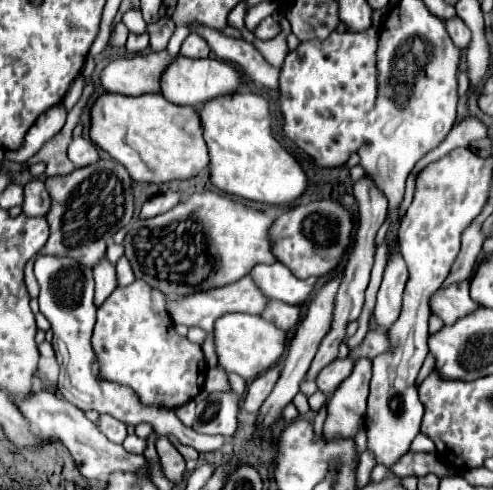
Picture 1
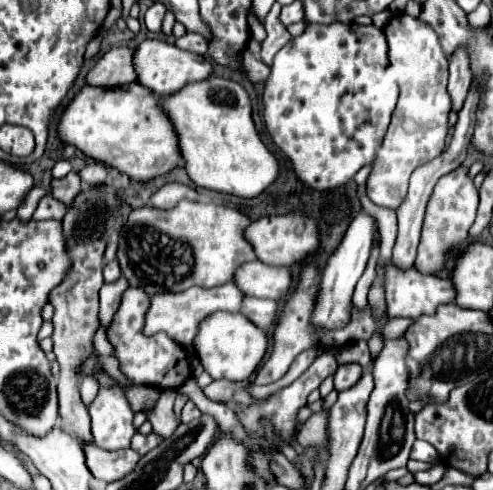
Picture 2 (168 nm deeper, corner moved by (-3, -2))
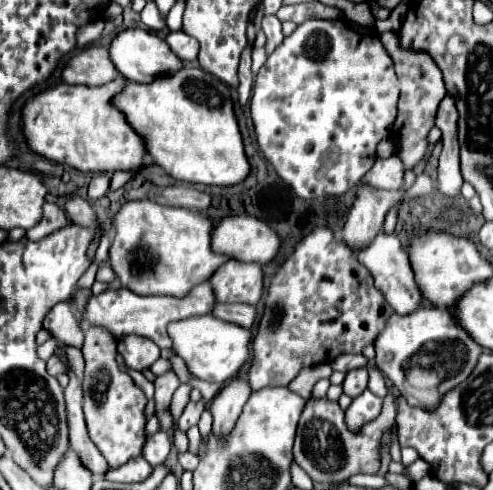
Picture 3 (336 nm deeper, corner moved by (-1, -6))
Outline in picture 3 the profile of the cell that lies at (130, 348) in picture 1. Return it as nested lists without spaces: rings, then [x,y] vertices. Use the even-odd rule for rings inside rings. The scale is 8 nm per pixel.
[[[124,335],[120,337],[118,353],[124,357],[126,367],[134,371],[144,371],[158,359],[160,349],[156,347],[156,343],[140,335]]]

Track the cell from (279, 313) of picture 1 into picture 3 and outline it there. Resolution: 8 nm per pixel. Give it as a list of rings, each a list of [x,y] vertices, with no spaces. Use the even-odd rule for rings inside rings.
[[[216,303],[216,309],[214,309],[212,315],[216,315],[222,321],[236,323],[240,327],[250,329],[256,321],[256,307],[254,305],[244,305],[244,303],[234,303],[234,305]]]

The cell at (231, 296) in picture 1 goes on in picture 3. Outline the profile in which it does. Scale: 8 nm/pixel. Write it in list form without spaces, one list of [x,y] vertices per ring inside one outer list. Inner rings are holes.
[[[200,283],[196,285],[186,297],[178,299],[178,297],[142,297],[142,295],[134,295],[132,291],[124,289],[124,287],[112,287],[100,295],[94,295],[84,311],[84,321],[86,325],[98,325],[98,327],[106,327],[110,333],[114,333],[114,337],[118,339],[120,335],[126,333],[134,333],[134,335],[142,335],[152,339],[160,349],[168,349],[172,347],[172,339],[168,337],[168,323],[172,321],[182,321],[194,315],[212,315],[216,305],[216,295],[212,291],[210,283]]]

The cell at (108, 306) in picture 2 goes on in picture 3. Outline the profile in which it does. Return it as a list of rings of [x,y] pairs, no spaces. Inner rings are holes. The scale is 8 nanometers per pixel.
[[[88,327],[84,347],[82,347],[84,359],[86,359],[86,371],[84,371],[84,417],[88,425],[90,439],[100,449],[100,453],[106,457],[110,467],[120,467],[128,459],[138,457],[144,445],[144,407],[146,397],[142,389],[136,387],[130,375],[120,373],[116,363],[116,339],[104,331],[104,327]]]

